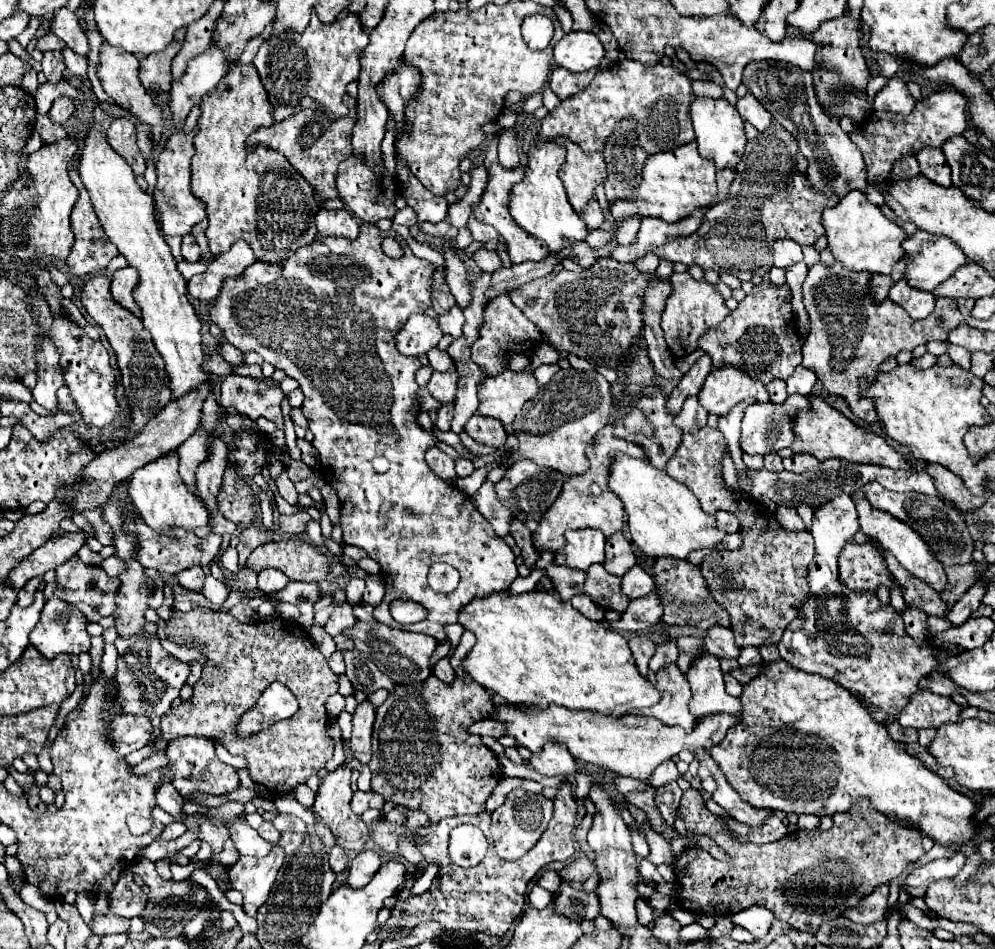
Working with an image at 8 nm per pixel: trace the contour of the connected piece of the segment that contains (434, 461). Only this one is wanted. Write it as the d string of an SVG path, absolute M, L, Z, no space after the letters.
M430 447L426 451L426 463L440 479L444 479L444 481L454 481L456 479L454 459L448 457L444 451L440 451L438 447Z

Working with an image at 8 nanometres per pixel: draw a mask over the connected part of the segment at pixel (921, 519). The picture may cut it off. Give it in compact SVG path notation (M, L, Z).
M876 483L864 485L864 489L860 491L868 497L868 501L876 509L890 513L892 517L904 521L908 527L916 529L916 533L920 533L920 537L928 543L934 559L938 559L944 569L972 563L974 539L966 527L966 521L954 507L946 507L946 503L940 501L940 497L928 497L922 493L894 493L894 491L886 491L882 485Z

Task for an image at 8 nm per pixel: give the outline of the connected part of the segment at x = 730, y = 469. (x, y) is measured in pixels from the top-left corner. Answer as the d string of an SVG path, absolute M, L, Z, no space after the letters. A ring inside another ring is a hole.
M725 453L722 460L722 473L725 480L725 483L731 489L737 491L738 490L738 478L736 474L736 469L733 464L730 453Z

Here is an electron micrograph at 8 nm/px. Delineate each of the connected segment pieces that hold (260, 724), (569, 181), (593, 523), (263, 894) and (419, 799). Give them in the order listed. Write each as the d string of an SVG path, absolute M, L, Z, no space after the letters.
M272 683L260 695L258 703L248 709L236 723L236 735L246 737L260 733L276 721L288 719L298 711L298 701L282 683Z
M534 135L532 139L532 143L542 141L554 141L556 145L562 145L566 149L566 161L562 165L560 179L566 187L570 205L576 213L580 213L594 195L596 185L602 183L606 177L606 161L602 153L586 153L580 149L580 145L568 141L566 137L542 139L540 135Z
M606 425L600 433L594 437L594 445L586 449L590 469L580 477L570 477L562 485L560 497L554 501L554 505L542 515L538 521L538 529L532 533L532 543L536 551L558 551L564 547L564 533L566 529L600 529L604 537L614 535L622 529L624 523L624 505L620 505L620 499L614 493L608 493L606 489L606 477L608 477L608 465L612 463L612 457L616 451L624 451L632 457L644 457L644 449L640 445L634 445L630 441L616 439L612 435L612 425Z
M276 845L268 857L240 857L230 867L230 885L244 895L242 907L248 917L256 917L268 899L280 865L284 865L284 851Z
M430 675L424 683L412 685L420 685L420 689L404 689L404 685L398 685L396 691L376 709L370 761L372 791L380 793L386 801L426 813L430 823L440 821L440 817L482 813L486 799L502 779L502 769L496 755L480 741L480 737L468 735L468 727L492 713L494 703L490 693L476 685L476 681L470 681L468 675L450 685L442 683L436 675Z

